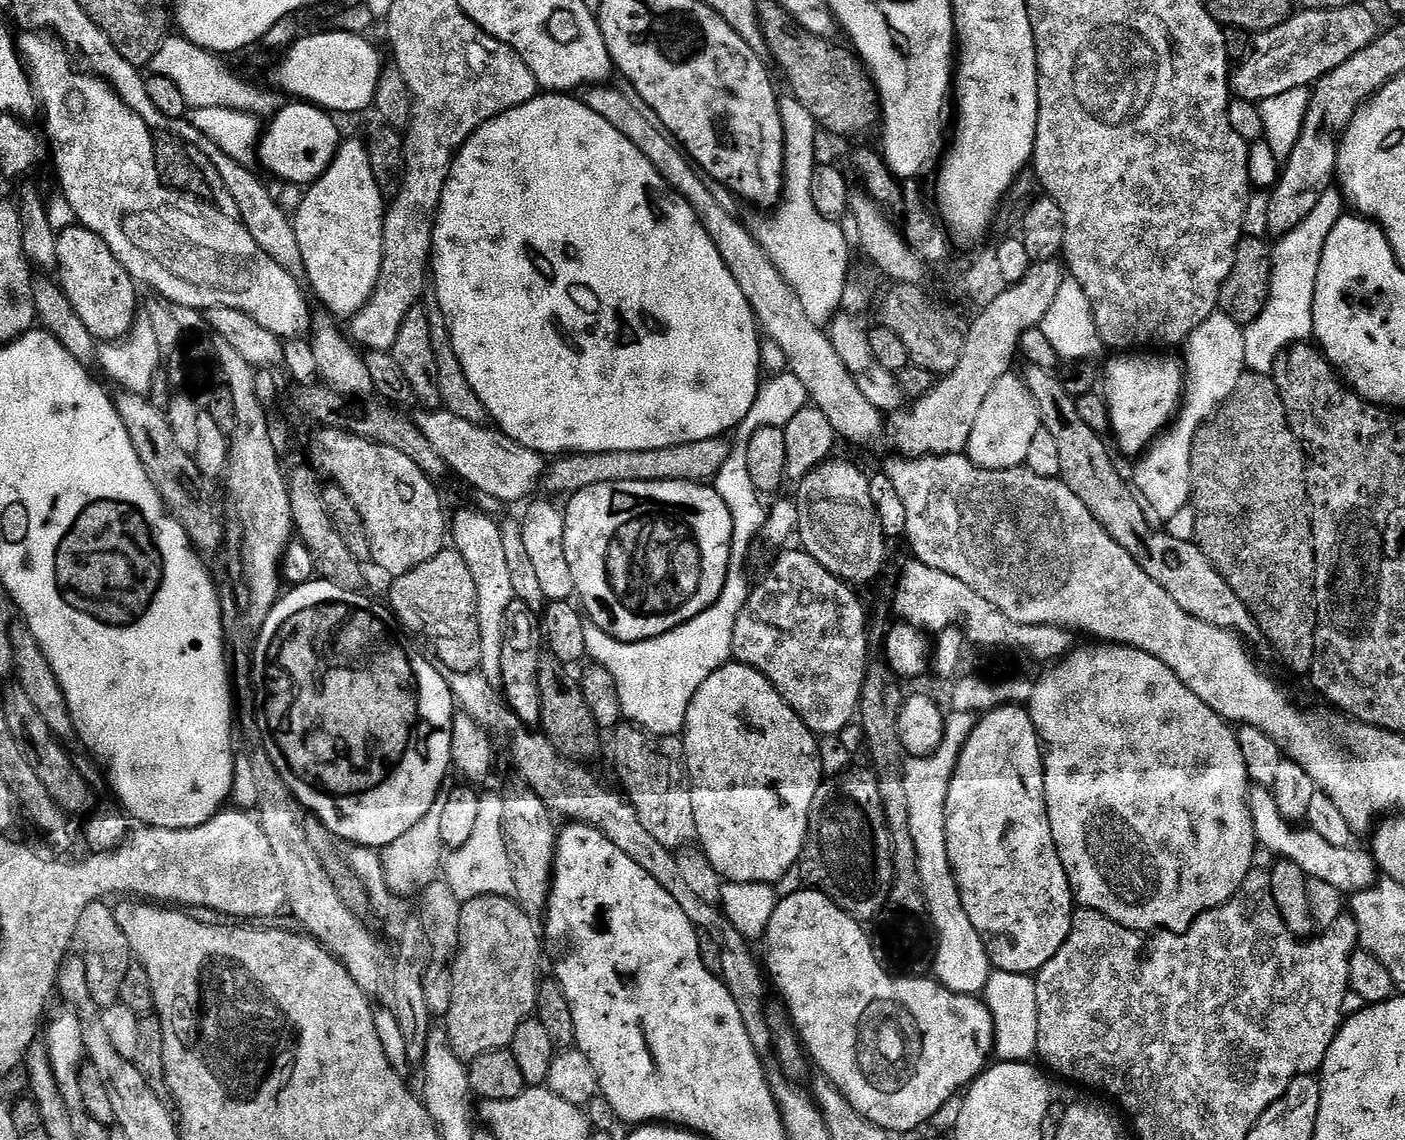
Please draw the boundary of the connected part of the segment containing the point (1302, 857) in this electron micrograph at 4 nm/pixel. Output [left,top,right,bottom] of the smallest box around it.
[1248,787,1378,894]

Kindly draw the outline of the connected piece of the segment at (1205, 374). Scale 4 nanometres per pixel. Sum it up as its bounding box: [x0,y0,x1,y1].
[1132,313,1248,522]

